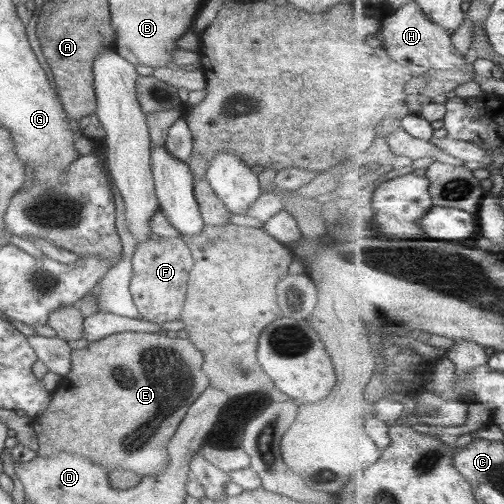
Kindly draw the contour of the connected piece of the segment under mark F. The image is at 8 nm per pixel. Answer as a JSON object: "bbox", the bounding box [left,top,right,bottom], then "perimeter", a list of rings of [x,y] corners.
{"bbox":[129,237,194,325],"perimeter":[[[152,237],[135,245],[130,258],[129,292],[139,314],[148,322],[161,325],[180,320],[188,274],[194,260],[182,237]]]}

